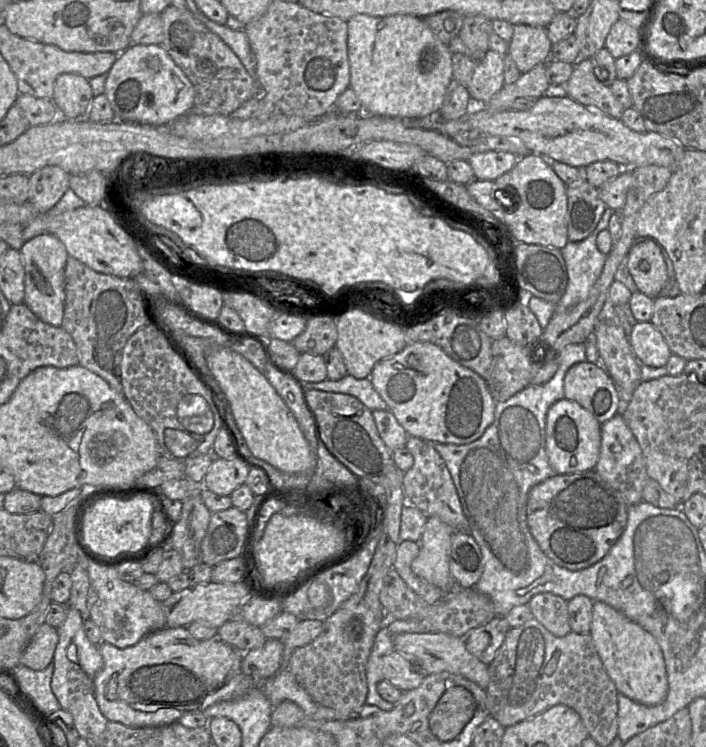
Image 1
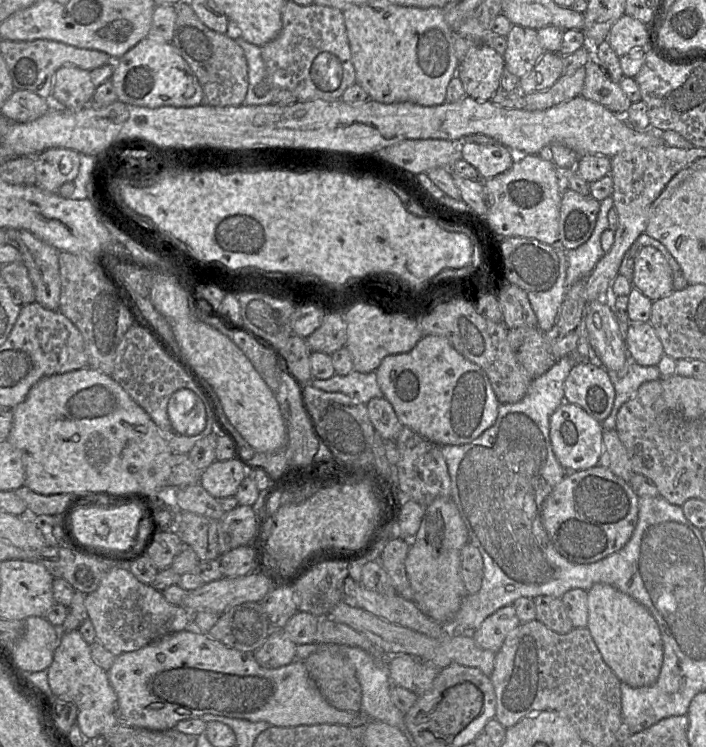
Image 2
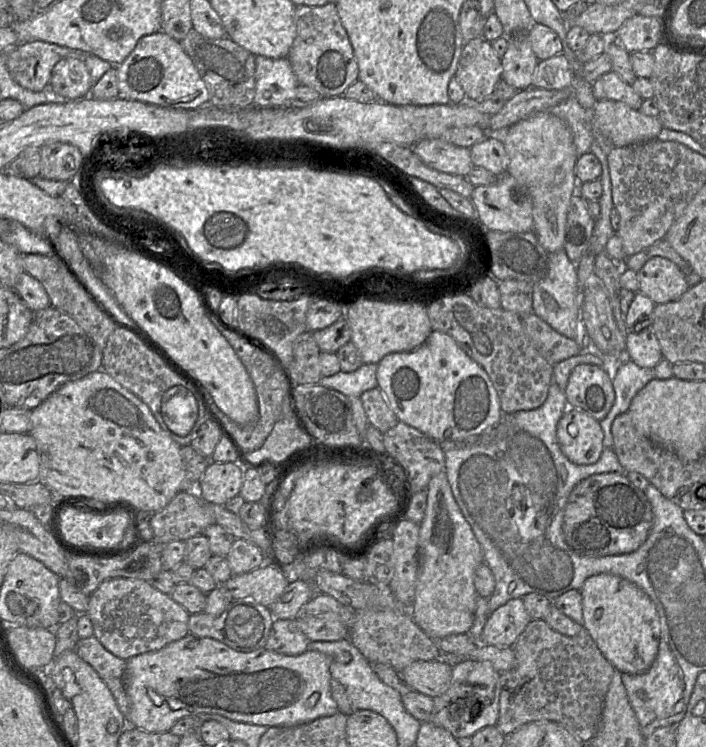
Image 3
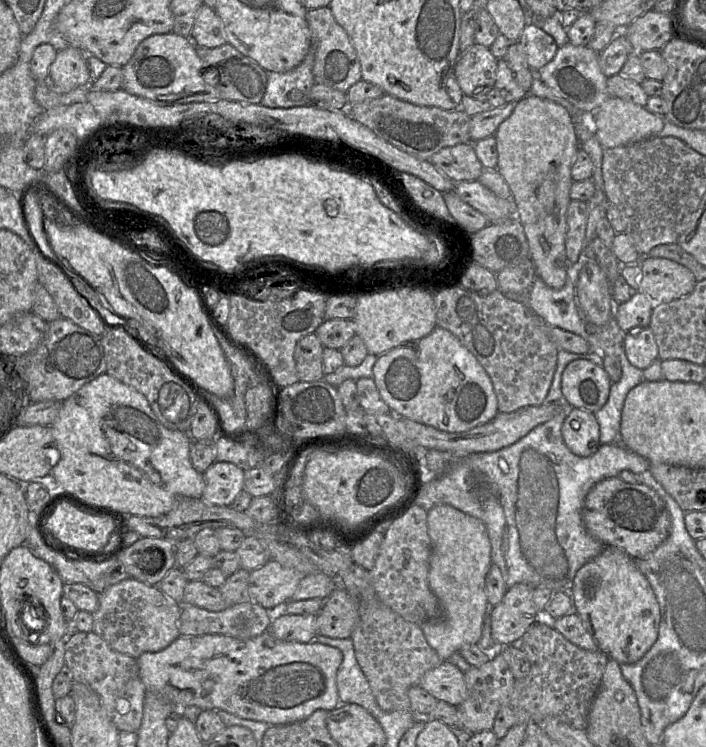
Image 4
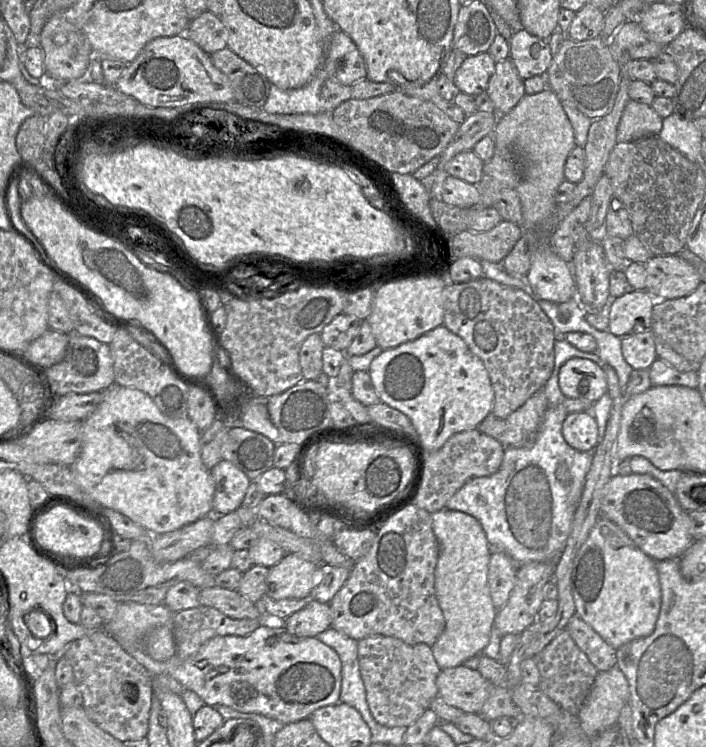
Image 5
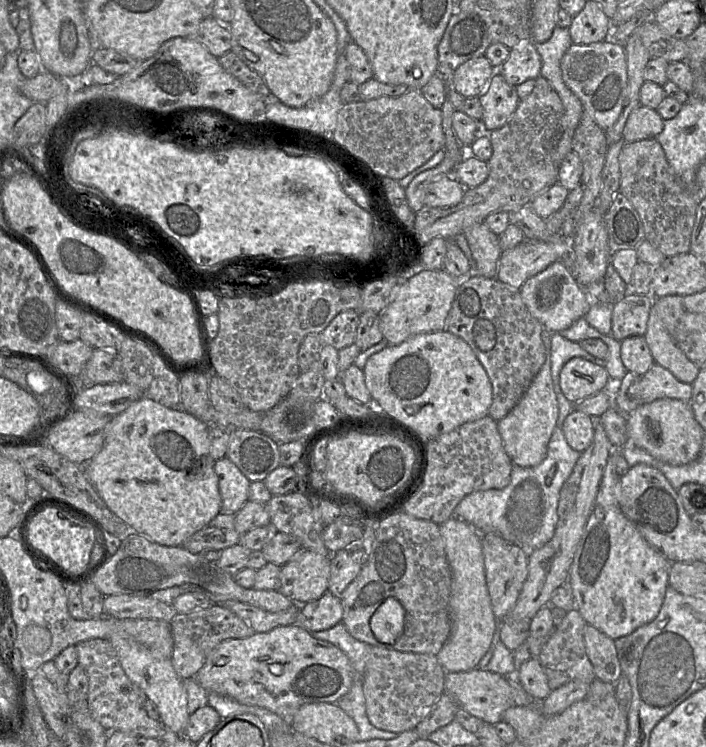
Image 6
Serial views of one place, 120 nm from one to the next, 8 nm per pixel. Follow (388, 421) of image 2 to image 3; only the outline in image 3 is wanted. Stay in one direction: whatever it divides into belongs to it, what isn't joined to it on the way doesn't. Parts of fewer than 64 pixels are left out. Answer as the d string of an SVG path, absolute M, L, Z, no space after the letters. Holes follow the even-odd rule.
M379 387L363 392L360 399L370 425L374 426L382 434L398 423L396 415L390 409Z

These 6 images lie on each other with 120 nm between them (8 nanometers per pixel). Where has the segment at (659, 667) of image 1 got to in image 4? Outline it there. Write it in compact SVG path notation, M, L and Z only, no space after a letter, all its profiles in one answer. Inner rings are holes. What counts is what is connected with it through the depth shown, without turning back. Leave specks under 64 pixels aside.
M605 546L598 556L584 564L574 577L571 595L575 611L596 641L599 651L620 665L638 662L656 642L660 627L659 603L648 579L638 569L635 559L623 550Z

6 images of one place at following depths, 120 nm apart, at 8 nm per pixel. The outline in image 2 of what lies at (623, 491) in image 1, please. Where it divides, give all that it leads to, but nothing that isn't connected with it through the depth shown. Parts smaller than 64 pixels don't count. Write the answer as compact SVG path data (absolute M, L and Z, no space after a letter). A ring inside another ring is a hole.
M615 429L603 430L603 450L599 465L609 469L628 483L634 475L627 450Z

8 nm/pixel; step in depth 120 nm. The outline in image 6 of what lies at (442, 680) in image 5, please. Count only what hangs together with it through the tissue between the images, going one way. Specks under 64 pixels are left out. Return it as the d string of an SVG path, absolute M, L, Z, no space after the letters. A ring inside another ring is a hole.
M486 668L447 672L444 680L444 692L450 694L457 701L460 708L463 708L484 722L494 725L503 720L504 712L514 705L513 693L506 677L491 672Z

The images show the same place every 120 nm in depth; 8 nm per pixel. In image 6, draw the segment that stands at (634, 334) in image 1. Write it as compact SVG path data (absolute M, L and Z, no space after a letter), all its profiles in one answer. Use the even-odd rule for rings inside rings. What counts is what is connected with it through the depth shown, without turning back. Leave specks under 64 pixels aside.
M644 335L628 337L620 342L620 356L624 367L628 372L642 377L654 364Z

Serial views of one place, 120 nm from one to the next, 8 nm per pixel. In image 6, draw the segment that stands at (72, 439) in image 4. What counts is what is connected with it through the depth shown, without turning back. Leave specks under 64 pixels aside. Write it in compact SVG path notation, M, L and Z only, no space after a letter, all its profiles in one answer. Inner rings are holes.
M143 397L132 403L123 412L111 417L105 427L103 447L86 465L84 465L84 471L107 507L123 520L131 530L134 530L136 533L160 545L181 547L189 537L201 530L221 513L221 497L218 489L218 478L214 472L214 464L216 461L214 461L210 455L208 430L209 425L207 423L185 412L181 408L167 408L152 399Z

